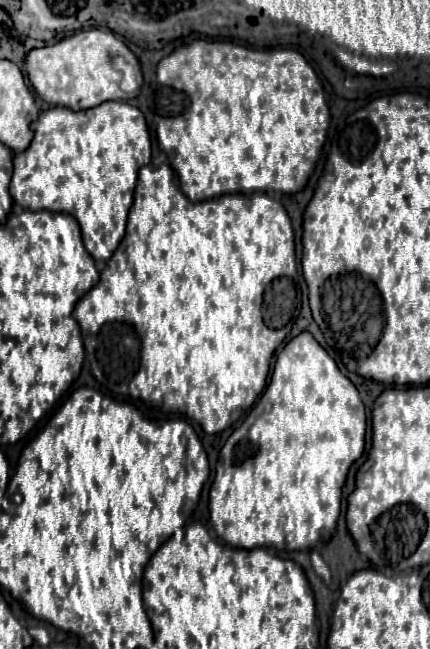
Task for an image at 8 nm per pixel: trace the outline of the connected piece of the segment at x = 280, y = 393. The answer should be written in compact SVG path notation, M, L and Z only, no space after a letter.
M311 332L297 334L277 354L271 382L267 386L265 394L261 396L261 400L255 404L255 408L249 412L249 416L243 420L243 424L239 428L235 428L233 434L227 438L225 458L223 458L223 448L219 452L215 480L213 480L211 490L209 490L210 525L215 534L221 540L225 540L227 544L231 544L233 548L251 550L251 548L267 546L267 548L275 548L275 550L287 550L287 552L315 548L319 544L319 538L327 538L335 530L335 524L337 524L337 518L341 512L341 488L345 484L345 478L347 478L351 464L363 454L363 448L365 448L365 408L363 408L363 402L359 398L357 388L353 386L353 382L347 376L341 374L341 370L337 368L337 362L325 352L325 348L319 346L319 342L313 338Z

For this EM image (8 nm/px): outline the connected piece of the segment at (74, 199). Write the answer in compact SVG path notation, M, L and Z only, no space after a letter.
M107 100L83 112L53 106L39 114L31 130L35 136L29 148L13 154L13 200L25 210L45 208L75 216L87 252L97 262L109 260L125 234L137 172L151 160L141 110L121 100Z

